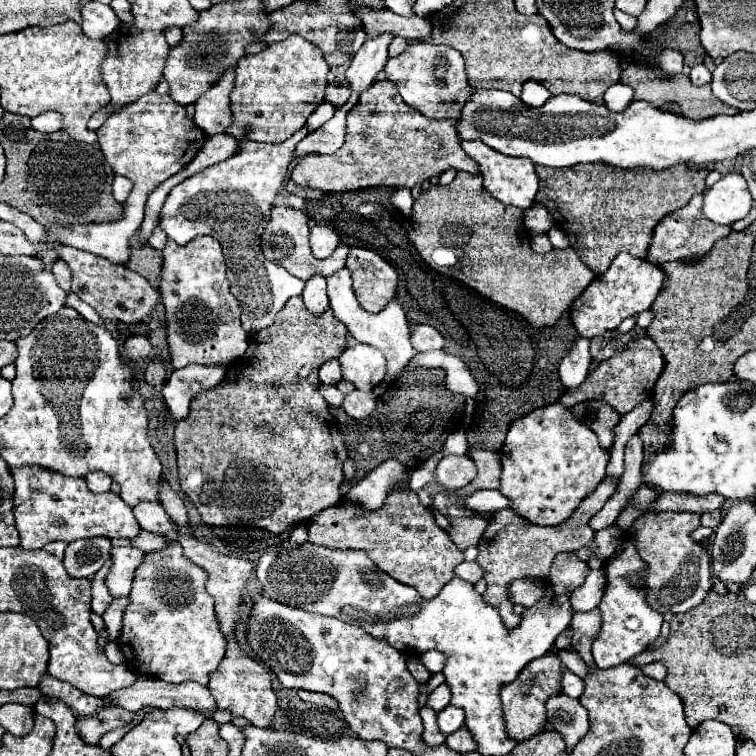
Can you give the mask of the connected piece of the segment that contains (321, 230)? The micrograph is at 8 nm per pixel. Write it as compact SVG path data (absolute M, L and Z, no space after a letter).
M314 226L312 228L312 232L310 232L310 248L312 248L312 254L318 260L330 258L338 244L340 244L340 238L338 238L338 234L334 230L330 230L326 226Z

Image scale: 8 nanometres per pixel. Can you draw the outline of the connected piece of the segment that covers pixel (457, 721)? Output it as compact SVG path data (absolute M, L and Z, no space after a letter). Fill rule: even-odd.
M446 706L442 712L438 712L438 728L442 734L452 734L454 730L462 728L464 724L464 712L456 706Z

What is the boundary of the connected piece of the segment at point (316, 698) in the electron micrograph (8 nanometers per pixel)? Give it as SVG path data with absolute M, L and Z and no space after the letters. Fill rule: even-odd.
M298 690L298 696L304 702L312 702L316 706L326 706L330 710L338 710L338 702L334 698L330 698L328 694L320 694L320 692L308 692L308 690Z

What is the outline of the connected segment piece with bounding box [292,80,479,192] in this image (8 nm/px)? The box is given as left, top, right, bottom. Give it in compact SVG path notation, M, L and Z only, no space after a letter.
M388 80L374 82L372 88L360 94L358 104L346 116L346 140L342 148L334 154L308 154L300 158L292 170L292 180L300 186L318 188L322 192L352 192L360 188L374 188L374 186L408 186L414 188L418 182L424 182L444 170L454 168L472 174L479 173L478 164L472 160L461 148L458 136L454 132L454 125L450 120L434 120L420 114L416 108L408 106L396 86Z

